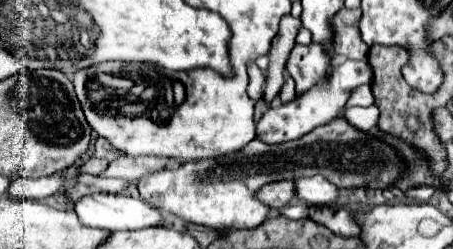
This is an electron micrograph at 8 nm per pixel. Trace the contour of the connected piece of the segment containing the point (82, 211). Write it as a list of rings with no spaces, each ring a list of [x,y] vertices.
[[[95,193],[81,197],[75,203],[75,211],[83,225],[107,231],[145,229],[163,225],[163,215],[155,207],[149,207],[149,203],[113,193]]]

